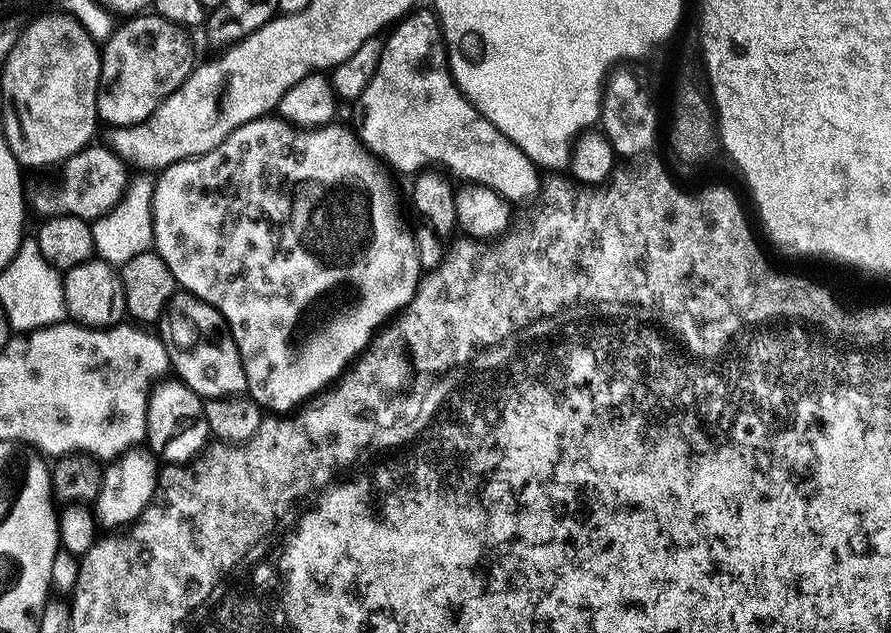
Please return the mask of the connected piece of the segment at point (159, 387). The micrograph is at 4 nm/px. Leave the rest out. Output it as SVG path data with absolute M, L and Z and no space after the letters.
M169 378L157 381L153 385L152 393L148 398L148 434L146 437L149 449L168 464L182 464L191 461L201 453L202 448L193 444L195 432L199 438L209 439L209 424L205 420L206 406L203 397L190 390L178 378Z

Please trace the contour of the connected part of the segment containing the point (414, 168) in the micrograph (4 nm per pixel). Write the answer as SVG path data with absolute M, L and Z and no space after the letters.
M413 11L391 29L392 37L385 44L384 53L379 53L372 81L358 101L359 107L364 107L364 117L358 127L358 135L364 147L389 169L392 167L400 172L416 174L429 166L439 166L453 177L461 176L461 181L485 184L513 205L531 196L533 199L542 187L541 173L532 160L526 158L518 146L514 146L514 142L503 136L460 93L460 87L452 79L452 72L448 68L448 48L444 43L444 33L440 31L440 21L436 19L435 11L420 11Z

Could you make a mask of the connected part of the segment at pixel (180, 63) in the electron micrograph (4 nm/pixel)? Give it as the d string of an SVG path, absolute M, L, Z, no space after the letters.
M155 14L129 19L108 41L103 41L100 93L96 99L99 119L118 128L140 124L150 118L161 103L174 95L198 64L192 40L179 24Z

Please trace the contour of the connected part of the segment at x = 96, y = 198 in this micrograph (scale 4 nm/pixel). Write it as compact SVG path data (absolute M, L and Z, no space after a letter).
M89 146L76 152L69 160L65 160L60 172L60 188L44 188L36 196L36 208L48 218L59 216L77 216L89 222L95 222L100 217L105 216L116 203L124 196L124 189L130 183L129 169L123 160L112 151L111 147L96 148L97 146Z

